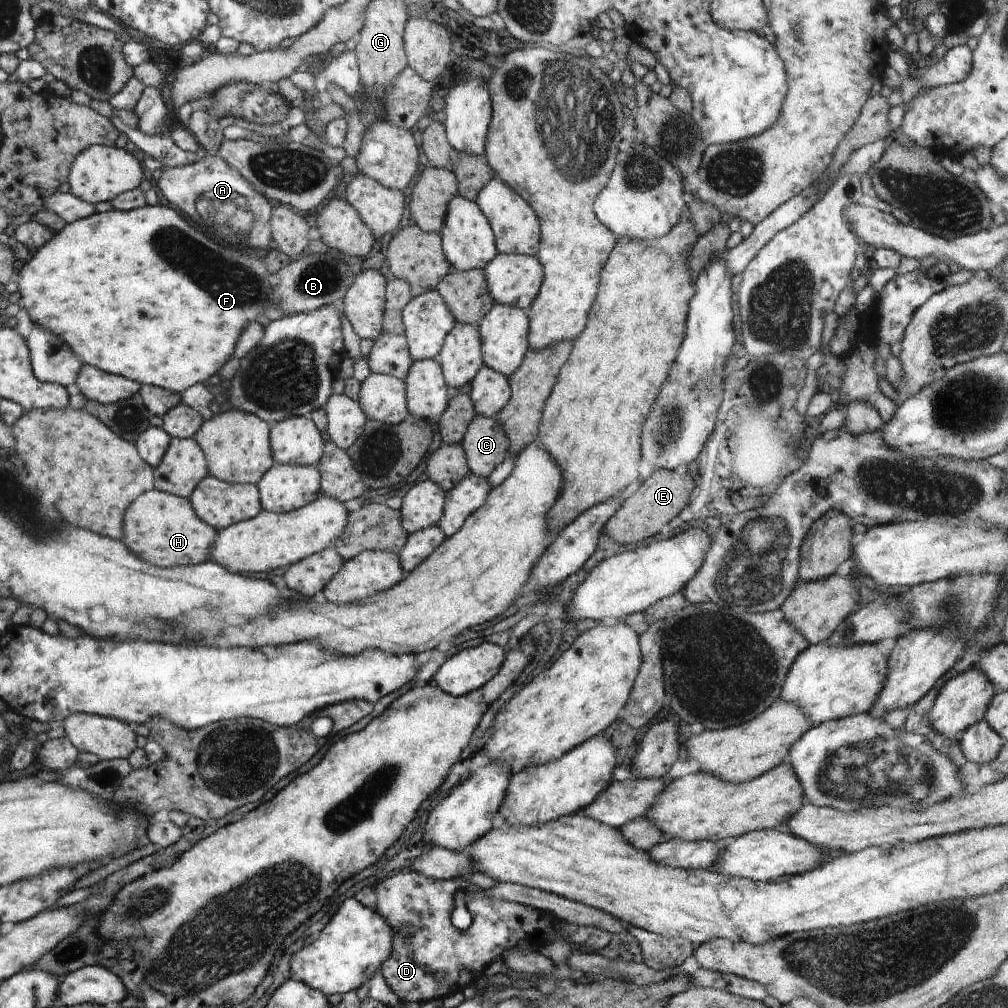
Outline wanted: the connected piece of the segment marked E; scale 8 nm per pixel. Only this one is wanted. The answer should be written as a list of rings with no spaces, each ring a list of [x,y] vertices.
[[[656,470],[630,498],[623,500],[617,512],[606,522],[602,533],[620,545],[638,544],[661,532],[664,525],[683,512],[688,507],[694,488],[691,471]]]

